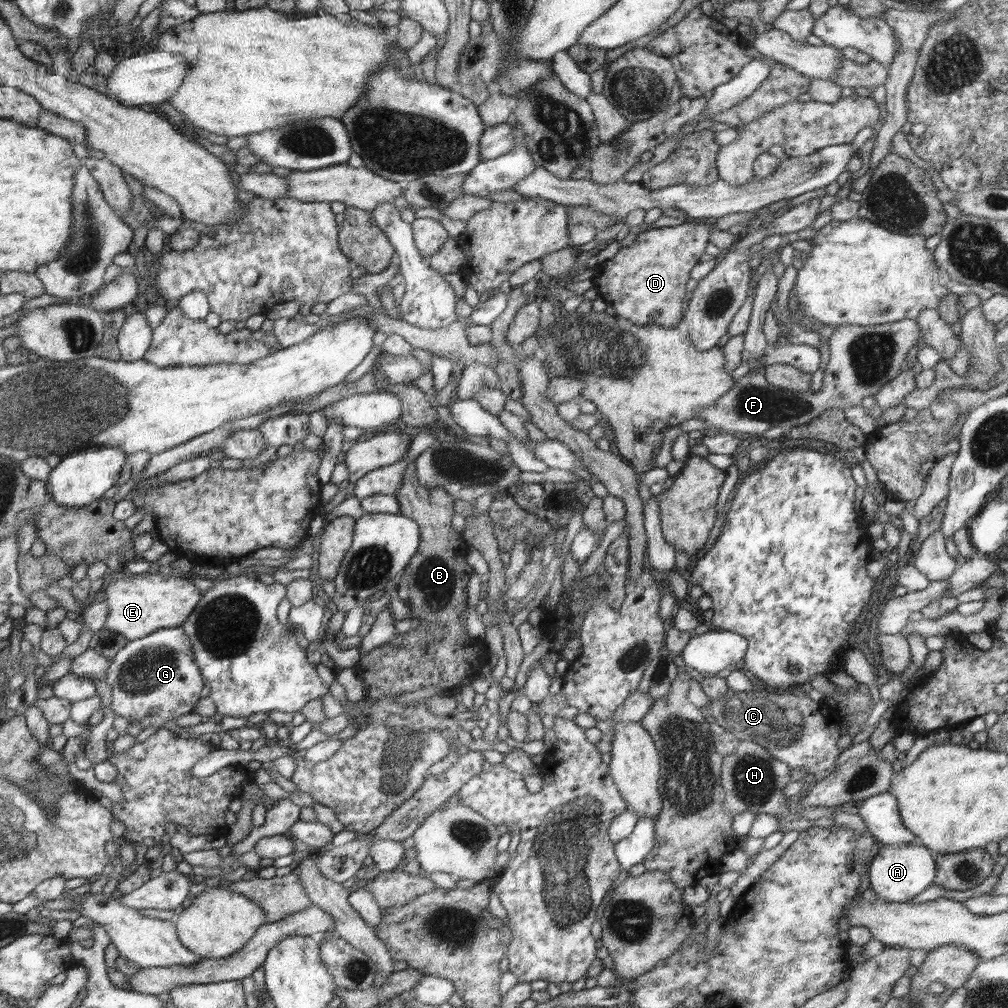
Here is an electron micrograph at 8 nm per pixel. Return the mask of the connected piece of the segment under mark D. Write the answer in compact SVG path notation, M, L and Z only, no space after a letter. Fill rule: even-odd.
M686 219L685 223L683 223L681 226L671 228L654 228L639 234L632 246L621 248L621 250L618 250L616 256L612 256L610 260L606 260L606 262L600 264L596 269L593 280L596 290L598 290L599 298L608 302L608 304L611 304L615 310L616 315L619 317L626 317L626 319L638 325L657 324L660 326L664 325L668 328L675 327L676 324L682 320L682 314L684 314L684 312L682 312L682 308L684 308L684 298L686 298L686 282L690 280L690 270L692 270L692 268L694 268L698 262L701 262L700 256L704 254L706 246L708 246L708 238L711 238L710 230L706 228L706 224L709 224L710 228L709 220L695 220L693 223L691 223L688 219Z

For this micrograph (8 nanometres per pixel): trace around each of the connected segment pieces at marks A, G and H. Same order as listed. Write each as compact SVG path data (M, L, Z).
M884 845L870 862L870 888L884 901L908 902L935 882L938 875L934 853L924 845Z
M184 628L158 629L143 639L128 641L114 655L105 679L112 687L110 708L116 717L131 719L133 724L138 723L143 728L163 727L166 721L175 721L182 714L192 713L205 684L202 677L192 640Z
M750 740L739 742L734 754L723 758L722 784L727 793L724 808L728 814L736 816L742 812L752 814L788 814L792 810L792 803L782 794L784 784L792 782L788 764L778 760L763 745L758 745Z

